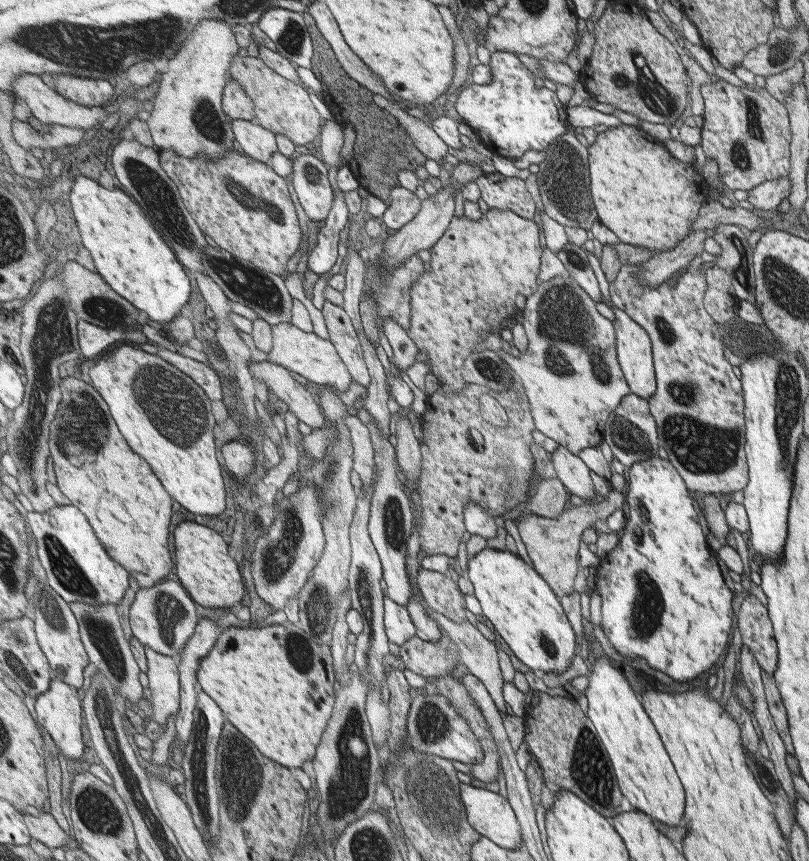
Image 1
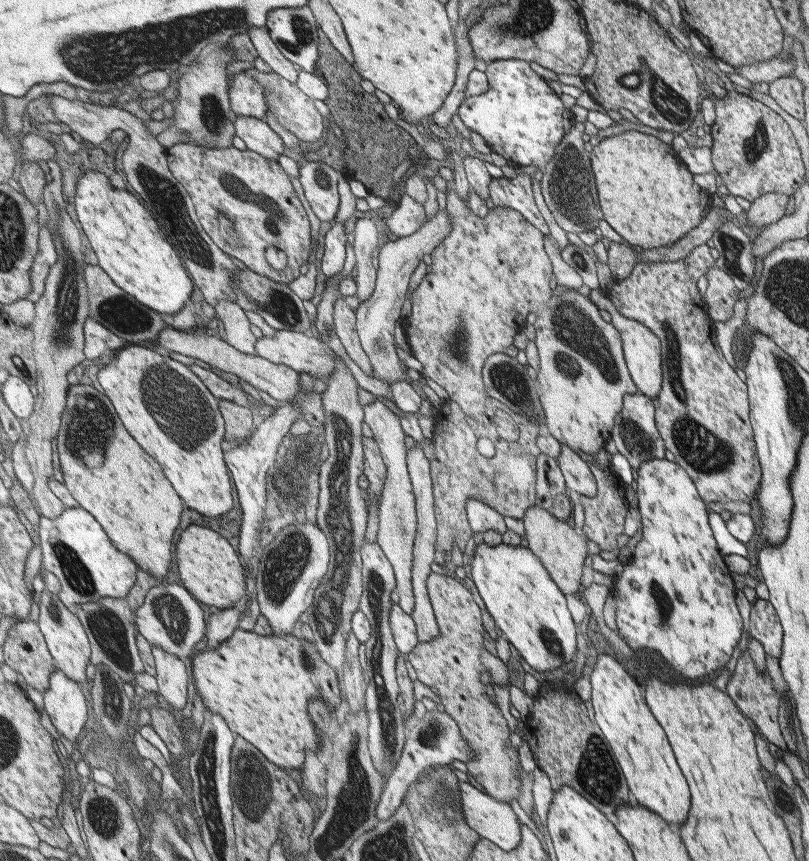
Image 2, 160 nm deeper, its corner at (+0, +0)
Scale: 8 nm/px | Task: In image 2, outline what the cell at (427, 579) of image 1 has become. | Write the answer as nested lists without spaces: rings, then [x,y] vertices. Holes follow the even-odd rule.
[[[432,573],[428,578],[428,591],[441,634],[435,636],[431,642],[419,642],[413,652],[405,654],[407,661],[414,669],[417,680],[436,692],[444,711],[458,722],[463,740],[475,751],[474,759],[465,762],[467,773],[482,786],[487,794],[493,795],[501,802],[513,802],[521,796],[522,786],[524,786],[520,769],[521,760],[519,760],[519,750],[511,744],[512,728],[502,713],[501,707],[489,696],[486,681],[481,680],[483,672],[488,670],[486,666],[483,666],[481,656],[485,648],[486,633],[481,608],[475,602],[473,594],[454,576]]]

